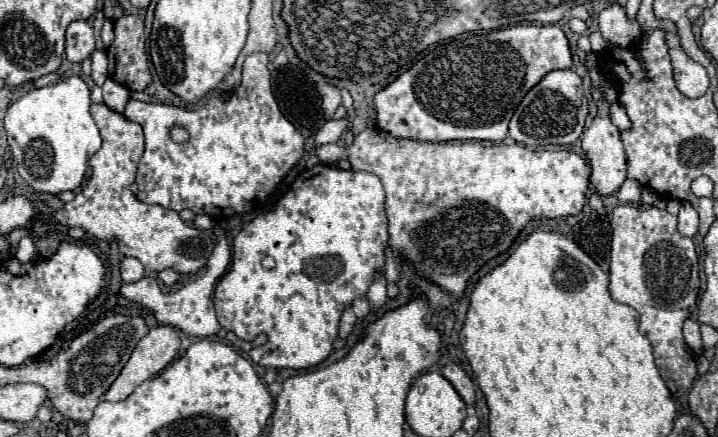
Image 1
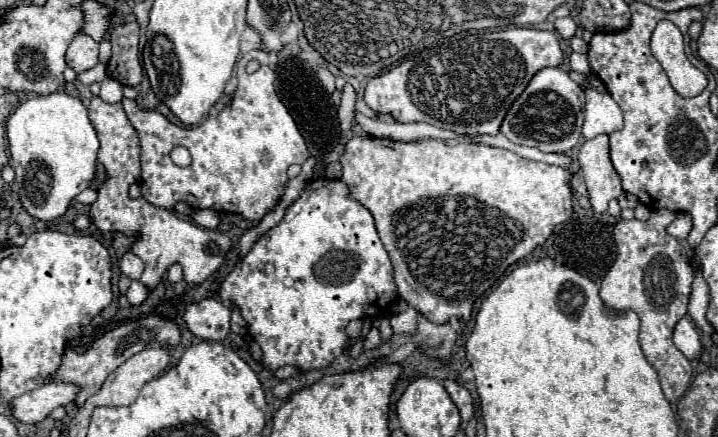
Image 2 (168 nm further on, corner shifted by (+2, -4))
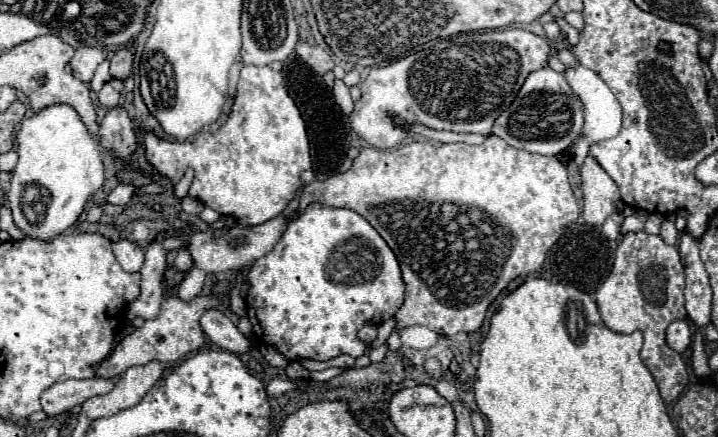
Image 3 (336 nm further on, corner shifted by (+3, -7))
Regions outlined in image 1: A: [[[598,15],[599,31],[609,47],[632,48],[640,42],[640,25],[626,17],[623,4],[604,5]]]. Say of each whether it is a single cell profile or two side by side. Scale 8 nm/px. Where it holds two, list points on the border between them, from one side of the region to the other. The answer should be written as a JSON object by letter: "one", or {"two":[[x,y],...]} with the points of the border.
{"A":"one"}

